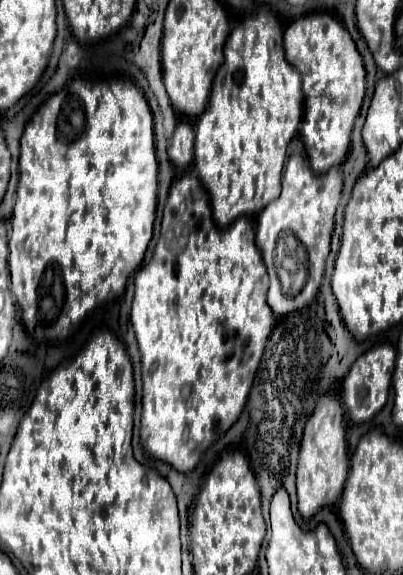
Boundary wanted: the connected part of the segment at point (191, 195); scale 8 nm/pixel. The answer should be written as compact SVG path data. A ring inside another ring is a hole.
M182 173L176 183L170 189L170 197L168 203L164 207L164 221L162 221L162 231L160 231L160 241L156 245L156 251L150 259L148 265L144 265L138 273L136 273L136 295L134 295L134 303L132 303L132 327L136 333L136 341L138 341L138 349L140 349L140 357L142 357L142 421L140 421L140 445L144 447L144 451L158 459L168 463L170 467L174 467L178 473L190 473L198 463L202 453L220 437L224 435L240 417L244 403L248 401L248 391L252 389L254 383L254 375L256 375L256 367L262 359L266 341L272 333L274 327L274 317L270 307L266 305L266 291L268 291L268 273L262 261L260 251L256 249L254 243L254 227L252 221L246 217L236 219L236 223L220 229L216 227L214 219L212 219L212 207L208 201L208 195L200 183L200 179L194 173Z

